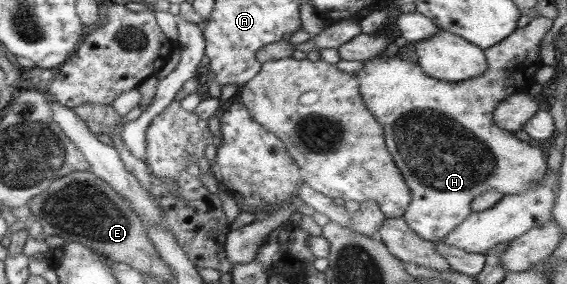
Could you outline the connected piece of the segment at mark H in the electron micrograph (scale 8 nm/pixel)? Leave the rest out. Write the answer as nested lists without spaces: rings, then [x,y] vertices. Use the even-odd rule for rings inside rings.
[[[538,16],[521,29],[513,29],[503,41],[485,50],[485,72],[469,80],[439,81],[425,75],[417,63],[402,60],[397,54],[385,57],[383,53],[363,61],[361,69],[354,74],[361,100],[377,123],[381,124],[387,152],[409,188],[409,205],[401,219],[418,237],[439,242],[470,215],[471,200],[475,196],[489,189],[503,195],[517,195],[541,181],[545,175],[546,150],[533,147],[515,138],[512,132],[497,127],[493,124],[491,113],[497,101],[509,97],[511,93],[524,93],[534,83],[533,74],[544,62],[543,39],[551,24],[551,19]]]

